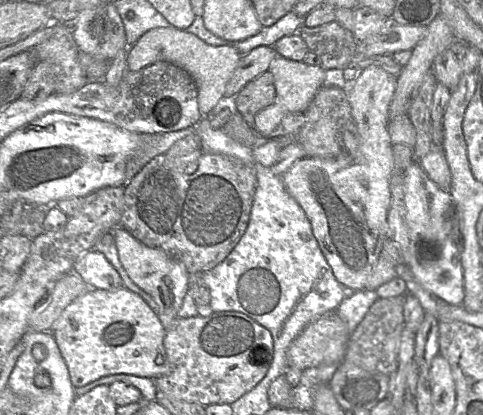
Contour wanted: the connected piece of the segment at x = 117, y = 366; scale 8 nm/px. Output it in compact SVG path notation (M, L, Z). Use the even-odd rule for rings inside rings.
M125 286L117 290L90 288L65 307L53 323L51 332L74 387L84 386L112 374L125 373L156 379L167 372L168 360L163 343L165 329L157 313L142 297Z

